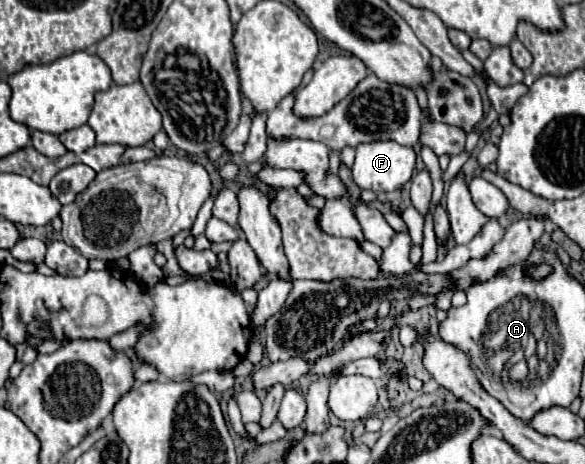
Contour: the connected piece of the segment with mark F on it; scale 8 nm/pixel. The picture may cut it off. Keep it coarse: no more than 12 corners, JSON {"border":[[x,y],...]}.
{"border":[[395,141],[357,145],[361,189],[393,191],[411,179],[415,151]]}

